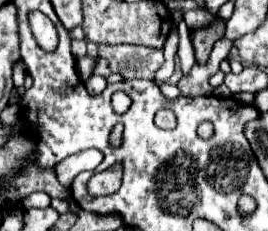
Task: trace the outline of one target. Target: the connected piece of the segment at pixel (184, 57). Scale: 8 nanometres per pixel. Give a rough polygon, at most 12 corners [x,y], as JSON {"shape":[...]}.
{"shape":[[184,20],[177,25],[183,75],[196,63],[190,31]]}

